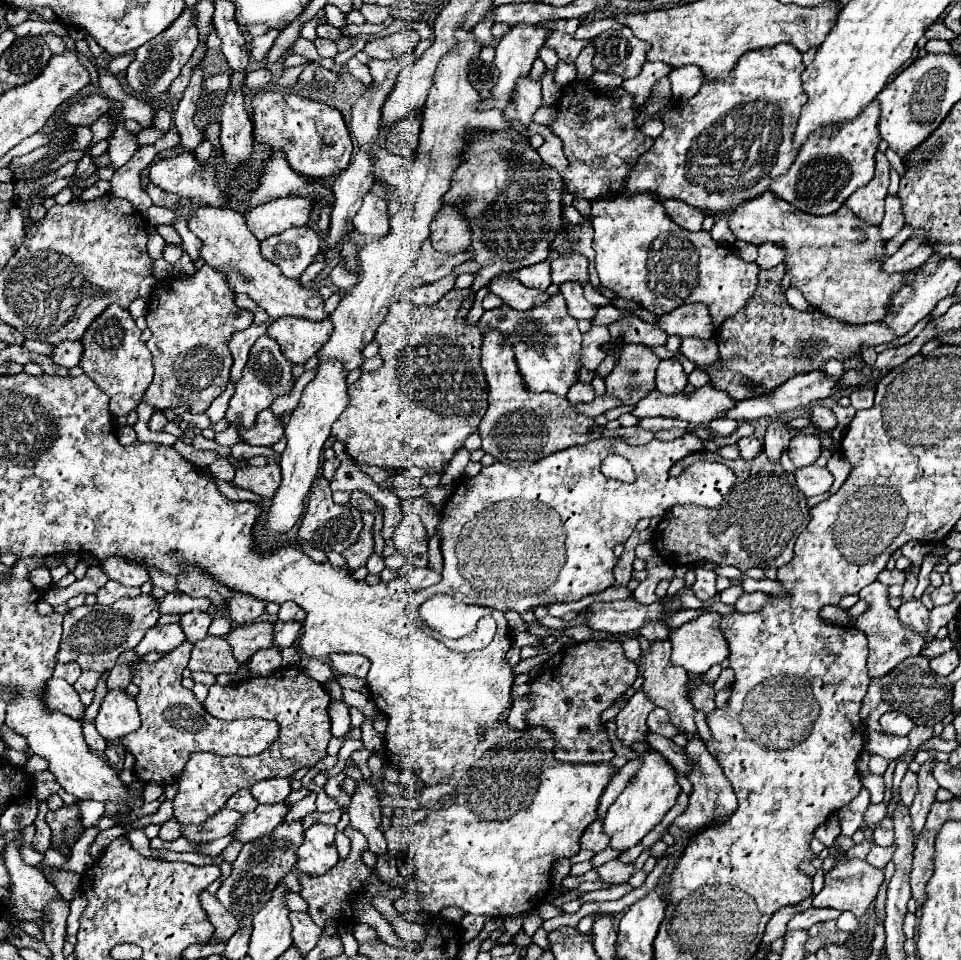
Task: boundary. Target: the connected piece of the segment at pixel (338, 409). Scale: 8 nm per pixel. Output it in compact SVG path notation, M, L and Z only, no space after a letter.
M322 359L322 363L316 369L314 381L310 381L302 393L302 399L296 407L296 411L290 417L290 425L286 425L286 451L282 453L282 485L278 487L276 495L272 497L272 507L268 511L266 519L266 535L274 537L276 533L286 533L296 525L304 511L304 497L308 495L318 469L320 469L320 453L324 447L324 441L330 437L330 427L338 419L338 415L348 407L350 395L346 387L346 371L342 361L336 359Z

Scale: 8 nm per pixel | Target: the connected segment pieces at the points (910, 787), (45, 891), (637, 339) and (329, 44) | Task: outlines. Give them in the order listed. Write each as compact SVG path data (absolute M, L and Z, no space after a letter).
M906 771L904 779L902 779L902 785L900 785L900 799L906 807L910 807L914 795L916 795L916 773Z
M30 825L30 827L24 829L24 835L22 835L20 841L10 841L10 843L6 845L6 849L4 849L4 863L6 863L6 867L8 867L10 881L12 881L12 889L10 889L10 909L12 909L14 917L16 917L18 921L36 921L36 923L42 927L42 925L44 925L44 923L42 923L44 909L48 907L48 903L56 901L60 895L58 895L56 887L46 881L46 877L44 877L44 873L42 873L40 869L30 867L30 865L26 865L26 863L20 859L18 847L20 847L20 845L30 845L32 839L34 839L35 832L36 829L34 829L34 825Z
M624 315L612 325L608 325L608 329L612 339L622 343L642 343L648 347L658 347L658 345L666 345L668 339L664 331L660 331L656 325L644 323L636 315Z
M317 38L313 41L318 54L322 58L335 58L336 54L338 53L336 50L336 43L323 38Z

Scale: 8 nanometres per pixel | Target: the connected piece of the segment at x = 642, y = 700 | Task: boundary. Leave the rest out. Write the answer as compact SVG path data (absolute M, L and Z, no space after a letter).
M638 691L632 695L628 705L616 717L616 737L622 741L624 747L632 747L634 743L646 743L646 717L654 709L654 703Z

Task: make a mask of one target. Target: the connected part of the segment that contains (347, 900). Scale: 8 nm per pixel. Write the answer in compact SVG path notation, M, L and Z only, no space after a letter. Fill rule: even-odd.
M346 827L344 833L351 841L350 857L348 857L346 861L340 861L336 867L332 867L326 875L320 875L320 877L298 875L300 885L302 885L300 895L302 895L304 901L310 905L308 915L310 915L312 921L314 921L316 925L320 925L320 927L324 927L326 919L330 919L330 917L336 919L336 921L342 921L342 923L348 923L350 919L354 921L354 917L356 917L356 907L354 907L354 905L356 905L356 903L360 903L360 901L370 903L370 899L372 899L376 893L386 891L386 885L380 883L380 881L372 875L372 871L370 871L370 869L362 863L362 859L360 859L362 851L368 849L368 841L364 841L364 835L362 835L362 833L356 833L356 829L352 829L352 827ZM352 877L358 877L358 881L364 881L364 883L370 881L370 885L364 887L364 891L360 891L360 893L364 893L364 895L350 895L350 879L352 879Z

